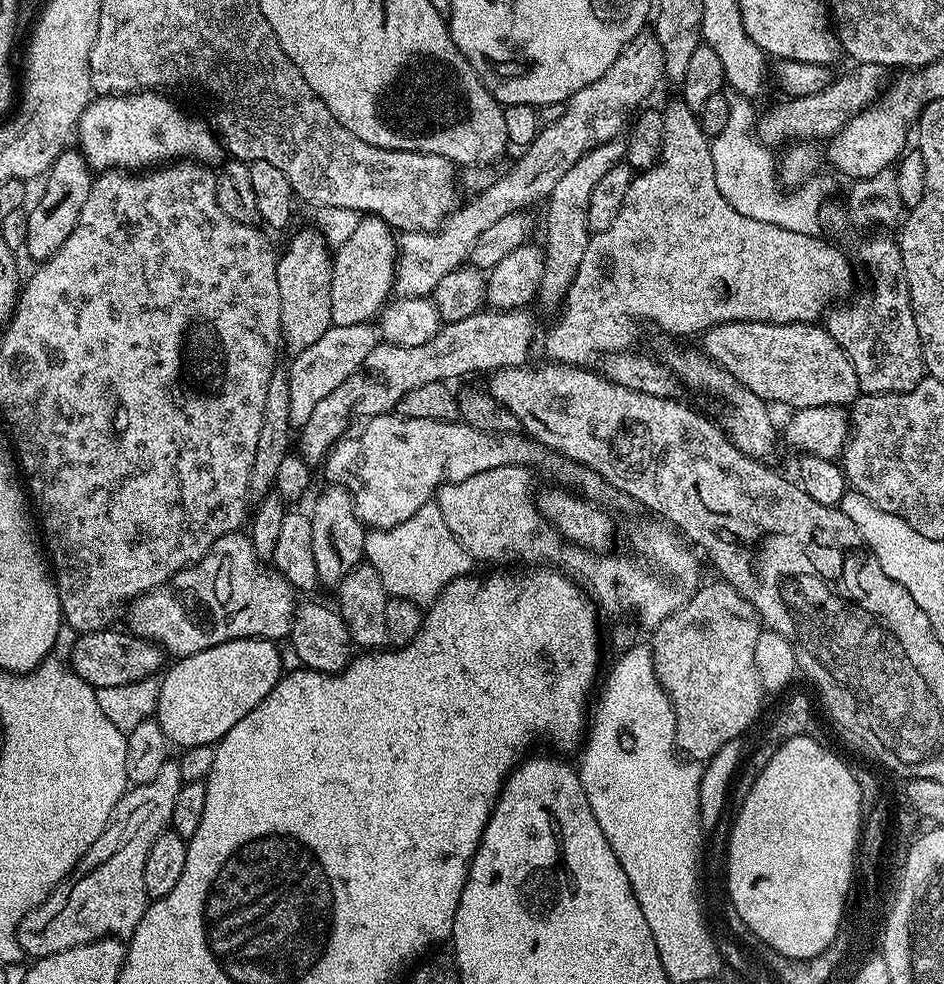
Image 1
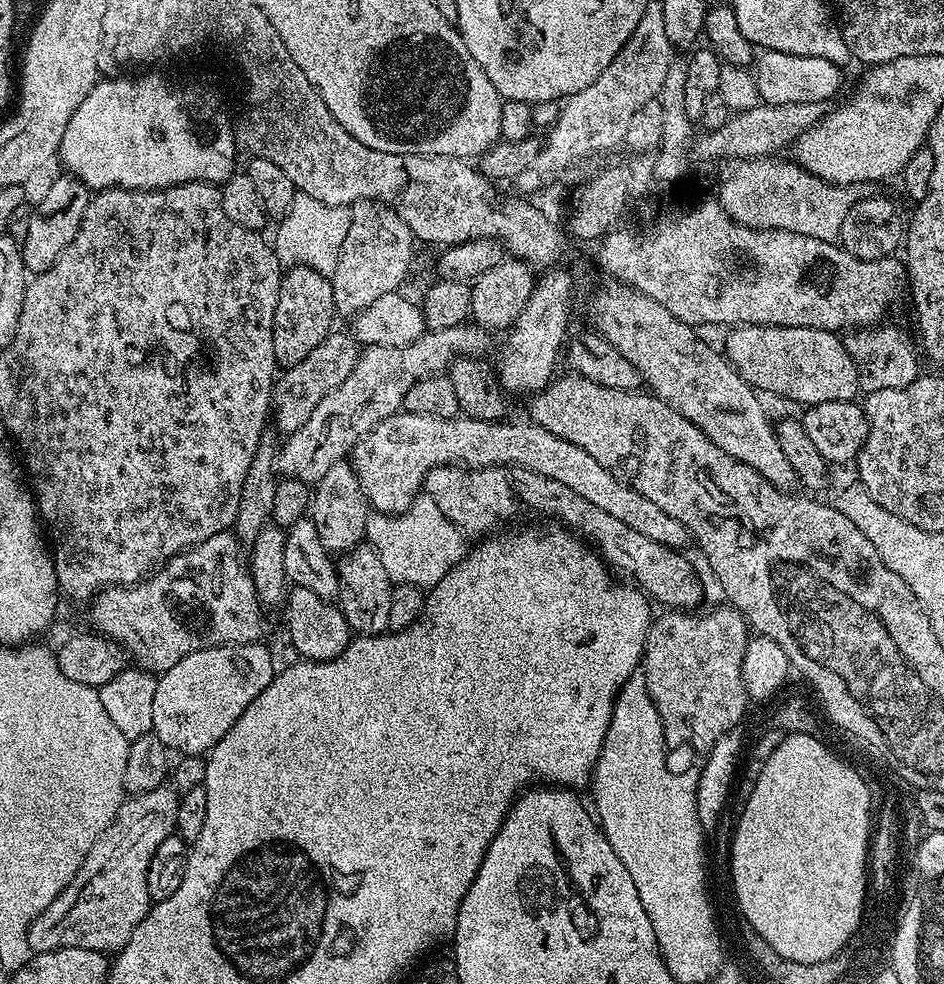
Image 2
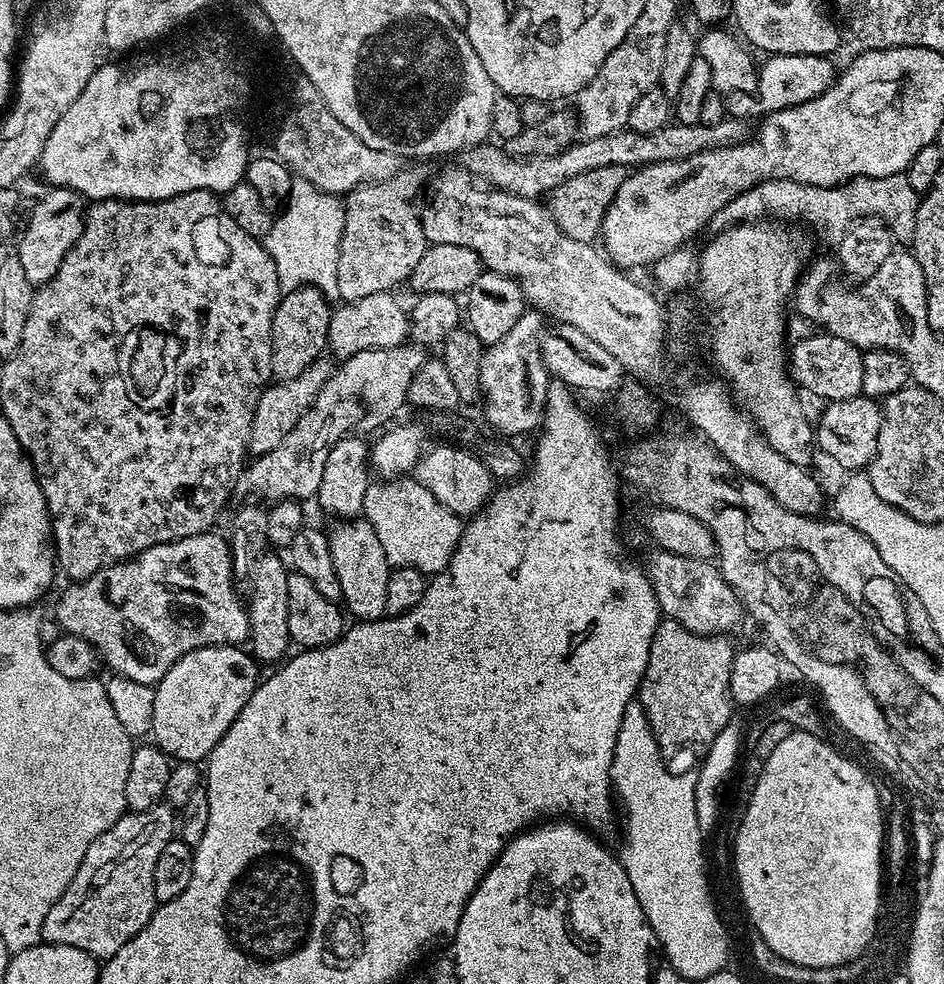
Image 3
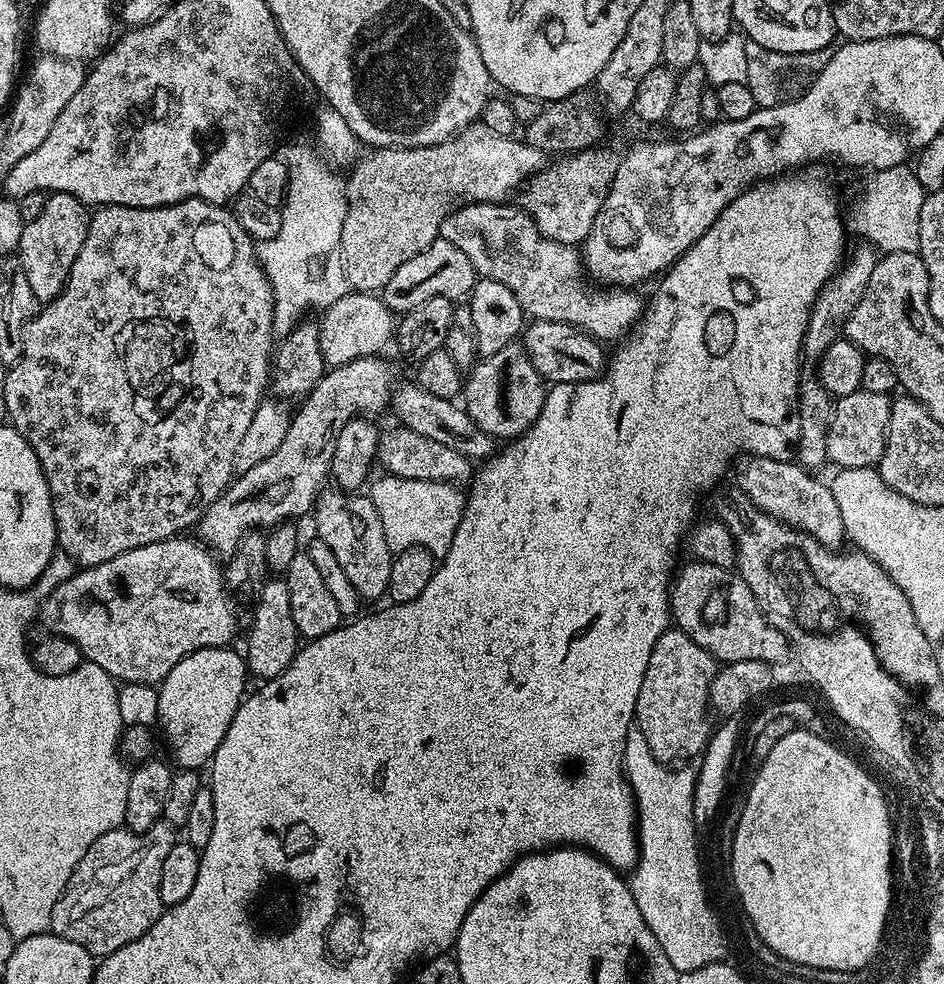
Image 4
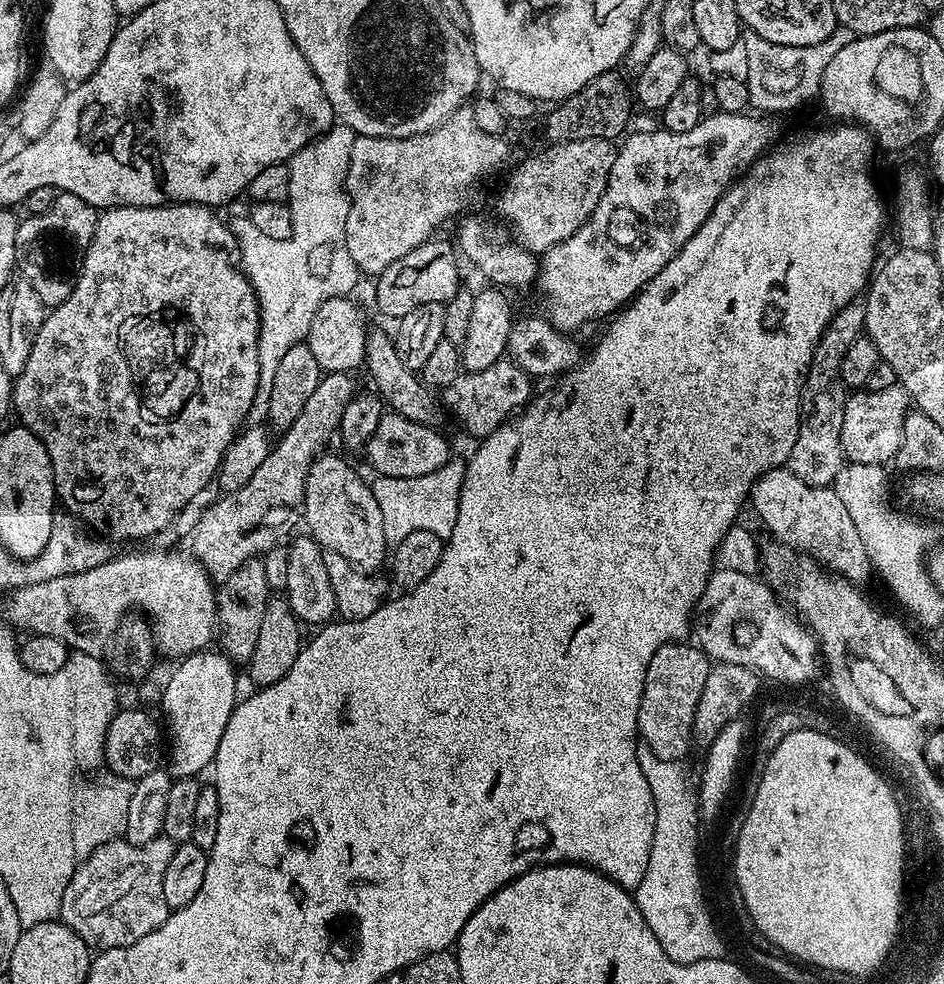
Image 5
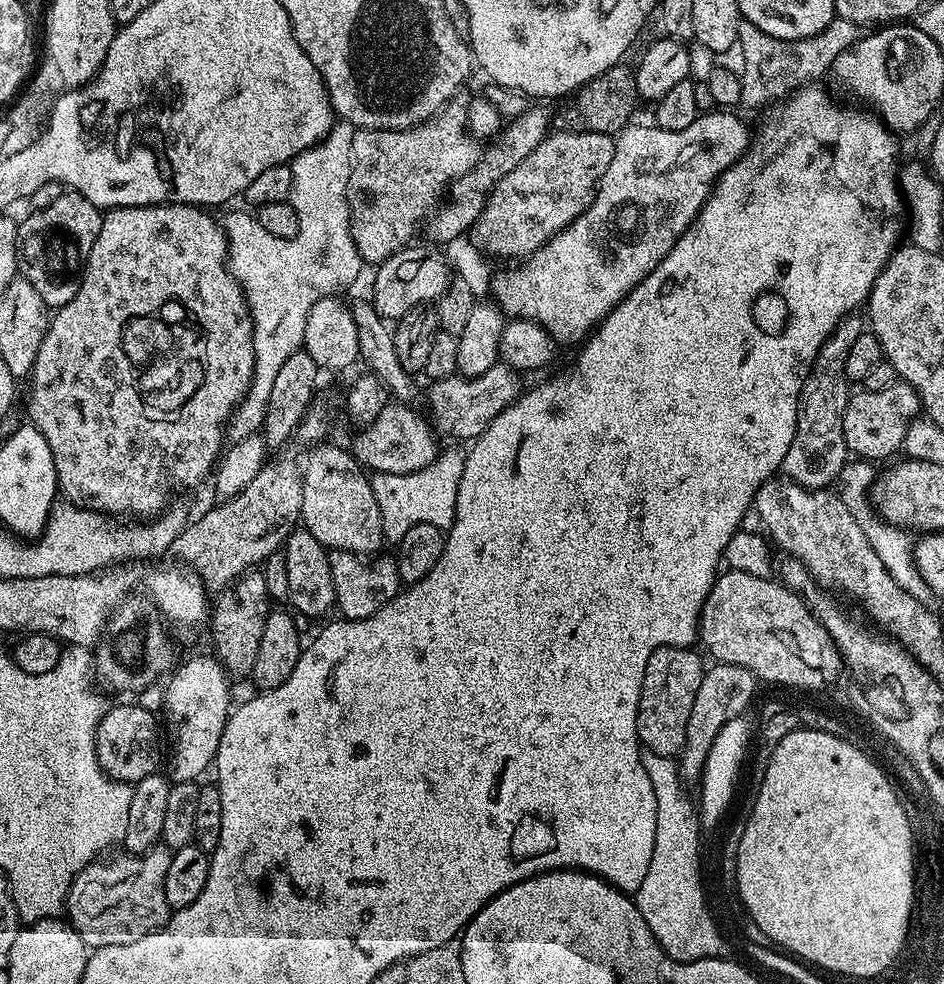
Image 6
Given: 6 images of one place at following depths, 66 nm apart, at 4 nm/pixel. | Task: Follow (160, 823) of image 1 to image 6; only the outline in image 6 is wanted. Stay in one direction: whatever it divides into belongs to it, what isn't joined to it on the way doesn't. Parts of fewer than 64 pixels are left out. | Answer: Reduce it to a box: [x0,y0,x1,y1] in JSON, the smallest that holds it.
[66,846,172,950]

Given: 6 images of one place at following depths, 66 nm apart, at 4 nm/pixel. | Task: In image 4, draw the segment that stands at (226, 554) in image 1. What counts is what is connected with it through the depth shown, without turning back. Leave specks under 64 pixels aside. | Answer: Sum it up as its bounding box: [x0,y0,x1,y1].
[40,538,236,685]

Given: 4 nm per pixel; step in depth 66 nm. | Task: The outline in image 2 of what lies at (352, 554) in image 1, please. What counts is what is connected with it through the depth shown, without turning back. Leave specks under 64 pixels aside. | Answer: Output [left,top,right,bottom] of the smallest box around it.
[310,459,370,554]

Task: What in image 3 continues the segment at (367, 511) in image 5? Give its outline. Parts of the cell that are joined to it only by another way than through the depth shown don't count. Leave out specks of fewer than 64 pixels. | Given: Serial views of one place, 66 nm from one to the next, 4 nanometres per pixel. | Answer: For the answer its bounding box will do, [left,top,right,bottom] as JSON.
[326,518,390,621]

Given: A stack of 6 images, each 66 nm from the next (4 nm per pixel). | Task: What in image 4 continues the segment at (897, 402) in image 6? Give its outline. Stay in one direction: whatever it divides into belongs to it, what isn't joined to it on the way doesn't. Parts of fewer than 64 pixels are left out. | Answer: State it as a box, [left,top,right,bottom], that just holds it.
[828,390,892,469]

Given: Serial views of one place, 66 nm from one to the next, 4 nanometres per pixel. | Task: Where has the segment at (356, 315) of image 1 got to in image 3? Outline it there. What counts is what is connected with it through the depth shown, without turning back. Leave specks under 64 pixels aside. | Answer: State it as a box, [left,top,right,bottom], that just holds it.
[338,172,426,302]

